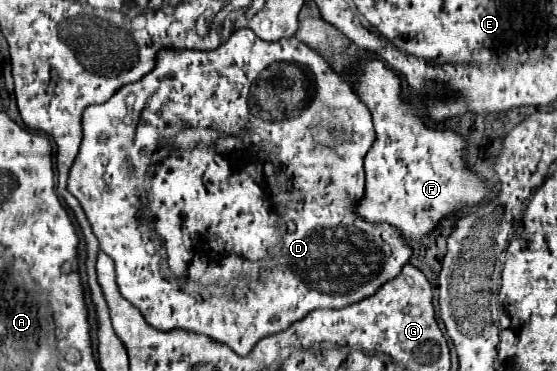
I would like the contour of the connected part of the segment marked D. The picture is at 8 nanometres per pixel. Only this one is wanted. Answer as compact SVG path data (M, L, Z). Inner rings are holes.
M237 29L237 33L233 33L233 37L229 37L229 41L225 41L225 45L221 45L215 51L189 51L185 55L173 53L171 49L159 51L157 65L155 65L153 73L147 73L141 81L125 85L109 101L105 101L101 105L87 107L83 113L83 143L81 143L79 155L77 155L77 159L71 167L71 173L69 173L69 191L79 199L81 207L83 207L83 211L93 227L93 233L99 239L100 250L105 251L115 261L117 285L119 285L121 295L127 297L127 301L131 301L143 313L143 317L149 325L155 325L155 329L159 329L159 325L161 325L161 331L169 331L171 327L199 331L199 333L213 337L215 341L227 343L237 355L249 355L259 339L273 335L273 333L279 333L279 331L285 331L291 323L303 319L313 309L319 309L319 307L341 309L345 305L351 305L355 301L361 301L361 299L373 295L381 285L385 285L387 281L397 277L401 273L401 267L409 261L411 249L405 241L401 241L401 237L397 237L395 229L389 229L389 225L367 223L365 219L353 215L353 211L351 211L353 203L357 199L361 199L361 195L365 191L363 157L369 151L369 147L373 145L371 141L375 141L375 135L373 135L373 123L371 123L369 109L357 99L357 95L351 91L351 87L345 81L341 81L341 77L329 67L329 63L319 53L315 53L311 47L297 41L295 37L281 39L277 43L267 43L267 41L261 41L251 29ZM183 127L215 127L221 133L227 133L227 137L213 143L213 145L201 143L193 151L191 149L177 151L153 169L151 157L159 149L159 139L173 139L183 131ZM273 149L279 155L279 163L281 163L283 171L279 169L279 165L275 165L275 169L273 169ZM279 173L285 177L285 187L279 183ZM147 217L151 219L153 227L149 225ZM163 247L167 249L167 255L169 255L169 259L167 259L169 267L165 265ZM245 261L249 261L249 267L243 267L243 271L241 271L241 265ZM181 271L185 271L187 277L193 279L192 285L183 283L184 279L179 278ZM194 281L203 285L203 289L209 289L209 287L217 289L217 293L202 292Z

